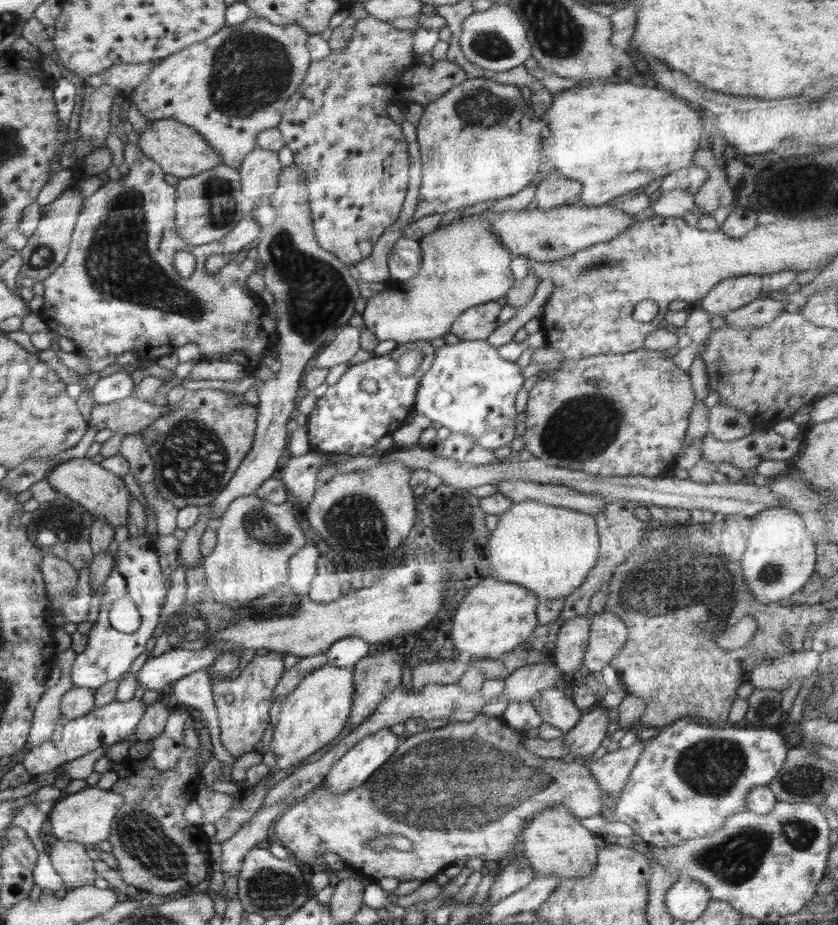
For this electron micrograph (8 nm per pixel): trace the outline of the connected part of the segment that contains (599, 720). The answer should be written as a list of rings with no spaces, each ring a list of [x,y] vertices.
[[[592,708],[583,713],[572,730],[564,734],[565,747],[569,750],[571,757],[588,757],[594,754],[606,738],[608,728],[608,713],[606,708]]]

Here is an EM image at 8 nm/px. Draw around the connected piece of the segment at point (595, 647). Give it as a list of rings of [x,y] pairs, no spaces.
[[[603,611],[600,614],[589,615],[590,617],[590,632],[585,657],[583,663],[593,675],[599,676],[600,671],[604,666],[610,664],[611,660],[621,650],[624,643],[627,641],[627,626],[620,617],[612,612]]]

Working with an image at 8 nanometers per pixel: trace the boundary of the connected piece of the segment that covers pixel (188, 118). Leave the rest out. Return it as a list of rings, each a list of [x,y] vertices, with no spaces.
[[[252,13],[246,22],[224,25],[210,38],[154,62],[148,76],[127,99],[136,104],[148,122],[173,118],[194,128],[221,154],[224,165],[238,168],[244,157],[257,147],[256,135],[278,127],[286,102],[306,76],[312,61],[307,47],[310,35],[299,24],[275,25]]]

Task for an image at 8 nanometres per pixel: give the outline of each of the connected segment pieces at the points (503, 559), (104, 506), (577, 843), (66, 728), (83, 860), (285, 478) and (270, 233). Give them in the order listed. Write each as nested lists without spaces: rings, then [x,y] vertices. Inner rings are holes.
[[[530,499],[514,503],[506,512],[499,515],[496,528],[489,536],[490,562],[494,566],[494,576],[498,579],[519,584],[531,590],[540,601],[552,601],[555,598],[566,598],[578,588],[599,557],[599,534],[592,515],[582,511],[554,506]]]
[[[86,458],[72,459],[60,463],[46,477],[54,490],[65,494],[74,502],[86,507],[92,514],[106,519],[106,522],[109,522],[113,528],[127,525],[128,505],[132,496],[126,488],[122,477],[104,470],[104,468]]]
[[[554,806],[536,814],[520,836],[520,840],[525,844],[527,868],[536,874],[534,880],[556,877],[558,884],[570,878],[584,878],[594,870],[598,864],[599,852],[595,838],[596,835],[584,828],[581,820],[574,818],[570,810],[566,810],[564,806]]]
[[[134,697],[127,702],[114,700],[101,707],[95,706],[88,714],[73,719],[64,717],[61,714],[53,735],[40,746],[32,747],[26,753],[21,765],[27,770],[28,774],[39,776],[44,772],[50,772],[60,767],[65,762],[81,758],[81,756],[96,750],[102,745],[110,747],[134,732],[147,706],[142,702],[142,699]]]
[[[57,840],[48,854],[51,866],[68,889],[93,885],[98,878],[94,860],[90,859],[84,845],[78,842]]]
[[[310,450],[304,455],[292,456],[282,470],[281,480],[290,492],[290,498],[304,511],[320,485],[317,480],[318,469],[320,456]]]
[[[294,163],[281,170],[279,183],[275,193],[269,198],[264,198],[255,204],[251,211],[253,219],[260,225],[260,243],[256,246],[256,252],[260,256],[260,262],[264,264],[261,278],[265,280],[265,288],[268,288],[274,296],[277,319],[277,373],[273,379],[258,382],[258,379],[247,375],[240,381],[232,381],[232,391],[245,393],[248,388],[258,391],[257,425],[252,448],[246,454],[242,464],[222,492],[213,500],[210,506],[213,508],[211,519],[218,520],[228,505],[236,498],[254,494],[255,490],[268,480],[279,466],[279,460],[287,448],[289,440],[286,423],[296,408],[294,401],[298,396],[300,378],[310,359],[314,358],[319,348],[324,347],[330,341],[338,327],[349,324],[354,312],[361,306],[360,290],[355,275],[350,271],[349,265],[343,263],[334,254],[324,250],[315,238],[313,231],[313,220],[311,219],[309,190],[303,177],[303,170],[300,170]]]

